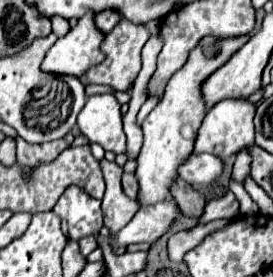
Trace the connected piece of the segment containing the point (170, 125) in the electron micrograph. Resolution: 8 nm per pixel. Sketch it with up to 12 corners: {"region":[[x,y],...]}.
{"region":[[203,39],[143,121],[139,207],[171,201],[205,105],[199,85],[249,41]]}

